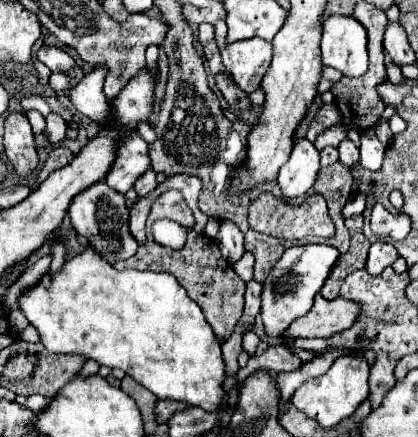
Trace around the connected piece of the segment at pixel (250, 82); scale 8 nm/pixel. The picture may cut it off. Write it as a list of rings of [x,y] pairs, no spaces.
[[[215,23],[215,41],[219,45],[223,65],[231,75],[231,79],[245,93],[253,93],[269,69],[273,57],[271,43],[261,39],[247,39],[247,41],[233,41],[225,45],[225,33],[227,33],[227,25]]]

